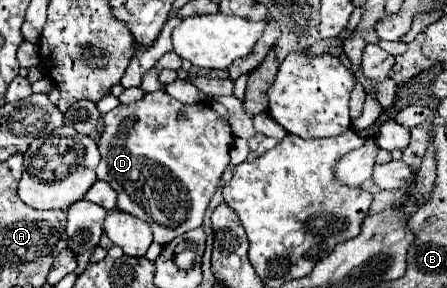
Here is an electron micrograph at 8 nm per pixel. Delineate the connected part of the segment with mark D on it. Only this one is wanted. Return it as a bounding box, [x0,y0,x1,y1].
[96,90,234,246]

